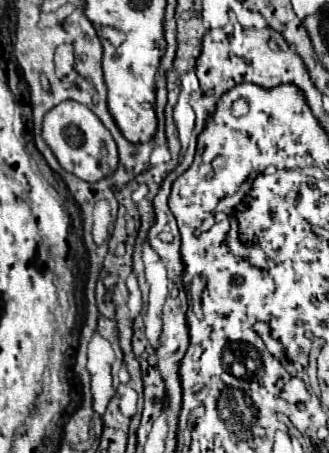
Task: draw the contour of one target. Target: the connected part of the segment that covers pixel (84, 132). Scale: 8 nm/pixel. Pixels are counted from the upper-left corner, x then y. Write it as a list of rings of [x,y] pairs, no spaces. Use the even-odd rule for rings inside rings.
[[[62,101],[56,107],[52,107],[44,115],[42,123],[42,137],[56,155],[58,163],[78,179],[84,179],[88,183],[94,183],[102,177],[108,177],[112,169],[116,169],[118,161],[118,149],[110,135],[110,131],[102,125],[102,121],[82,103],[78,101]]]

